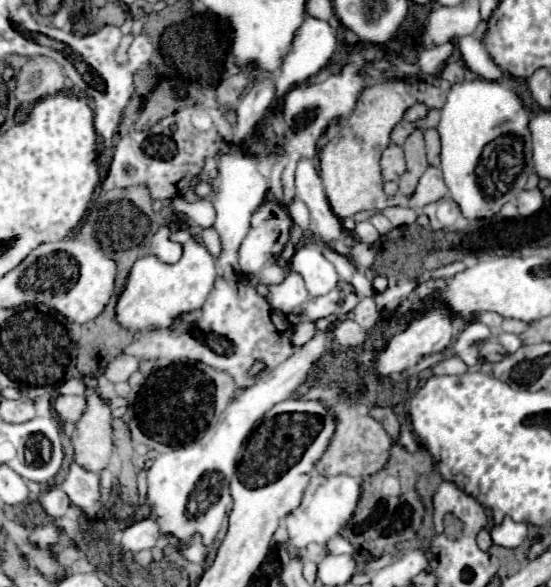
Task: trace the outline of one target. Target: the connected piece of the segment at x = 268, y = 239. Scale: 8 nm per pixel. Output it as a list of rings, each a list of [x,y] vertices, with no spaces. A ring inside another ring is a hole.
[[[266,198],[258,212],[252,216],[250,232],[238,250],[238,262],[242,272],[258,272],[266,262],[280,256],[282,248],[290,240],[292,218],[284,206]]]

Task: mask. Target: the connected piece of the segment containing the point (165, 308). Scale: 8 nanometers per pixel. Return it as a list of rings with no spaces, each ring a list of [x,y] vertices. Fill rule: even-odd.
[[[176,230],[172,240],[184,244],[184,254],[176,264],[164,264],[154,256],[138,258],[130,270],[126,290],[116,304],[118,322],[134,332],[150,328],[166,328],[178,316],[200,308],[216,280],[216,262],[202,244],[196,244],[186,230]]]

